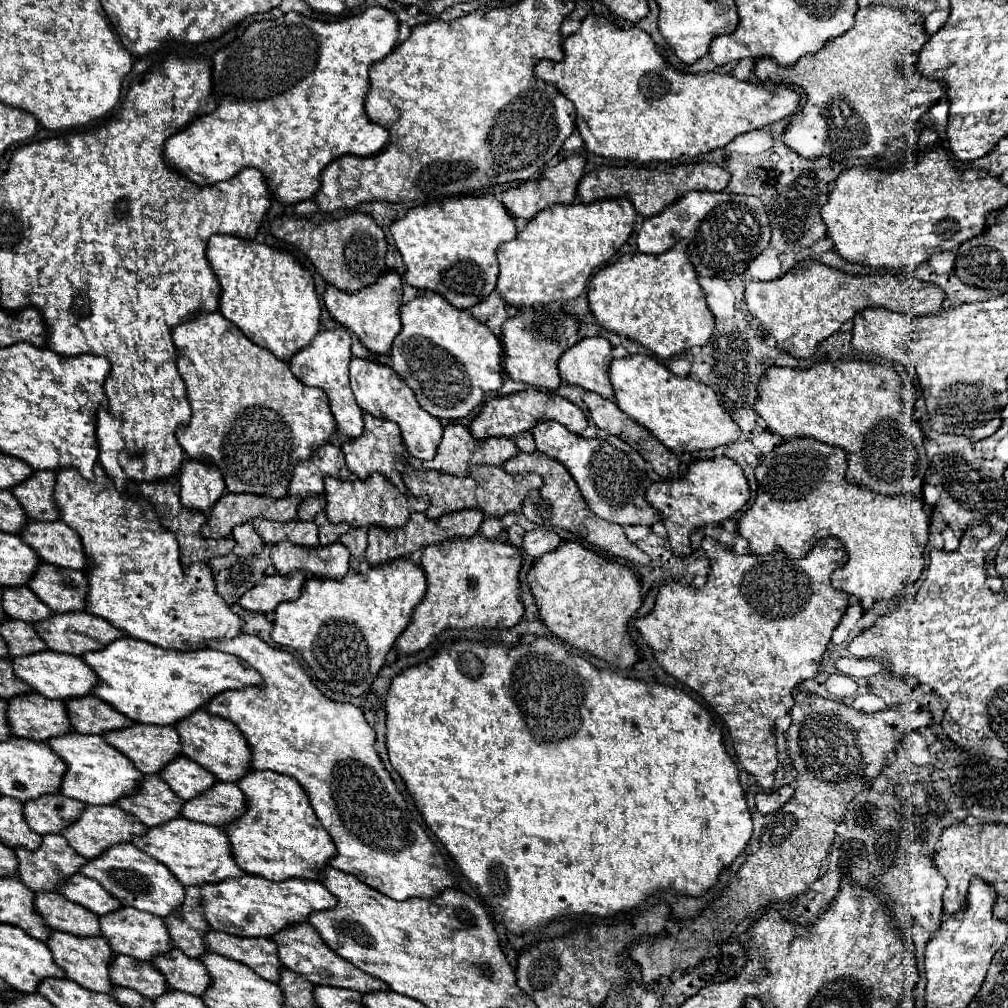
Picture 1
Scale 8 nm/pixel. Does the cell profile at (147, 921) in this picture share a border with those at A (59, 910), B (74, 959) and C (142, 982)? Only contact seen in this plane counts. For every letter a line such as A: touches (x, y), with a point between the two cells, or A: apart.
A: touches (100, 926)
B: touches (109, 944)
C: touches (134, 957)

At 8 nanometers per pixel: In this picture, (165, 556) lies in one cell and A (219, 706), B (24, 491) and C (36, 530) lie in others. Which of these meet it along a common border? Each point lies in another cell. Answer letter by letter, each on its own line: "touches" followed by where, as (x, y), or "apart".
A: touches (222, 639)
B: touches (54, 496)
C: touches (81, 542)

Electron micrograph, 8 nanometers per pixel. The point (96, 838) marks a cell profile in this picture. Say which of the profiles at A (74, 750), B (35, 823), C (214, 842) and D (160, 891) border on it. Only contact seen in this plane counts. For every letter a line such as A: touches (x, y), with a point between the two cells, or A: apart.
A: touches (101, 804)
B: touches (75, 820)
C: touches (139, 835)
D: touches (108, 848)

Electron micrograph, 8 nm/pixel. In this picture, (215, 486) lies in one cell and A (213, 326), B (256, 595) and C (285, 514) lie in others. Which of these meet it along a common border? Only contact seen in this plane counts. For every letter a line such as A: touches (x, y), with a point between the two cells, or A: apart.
A: touches (212, 464)
B: apart
C: touches (215, 502)

